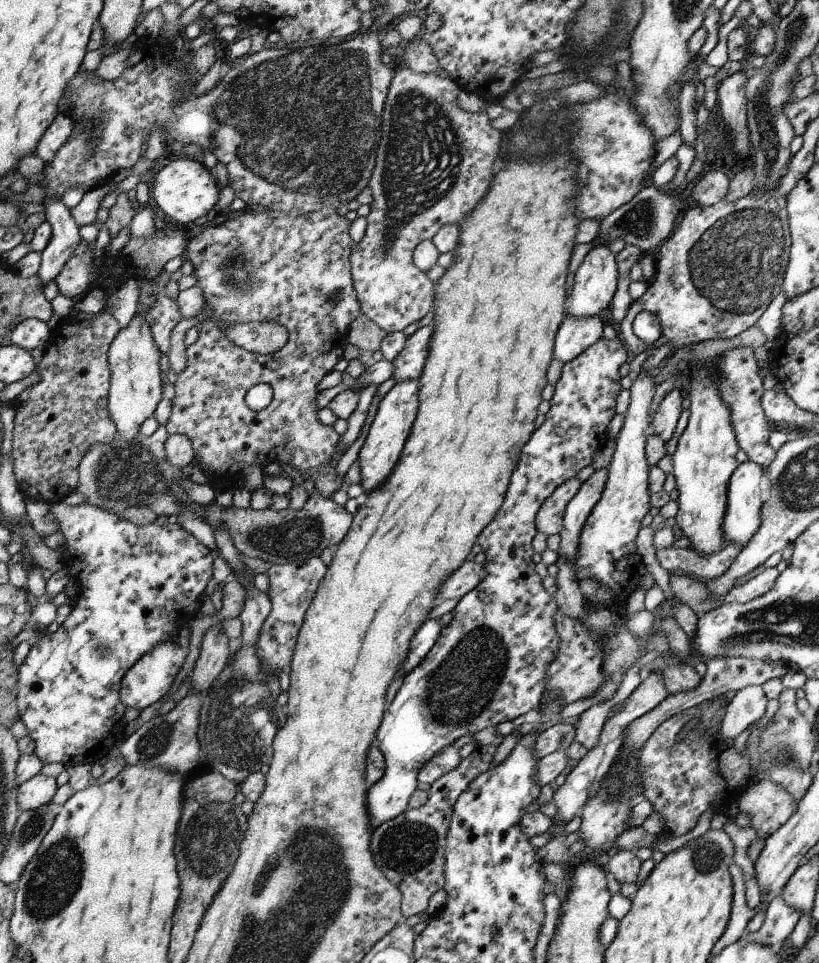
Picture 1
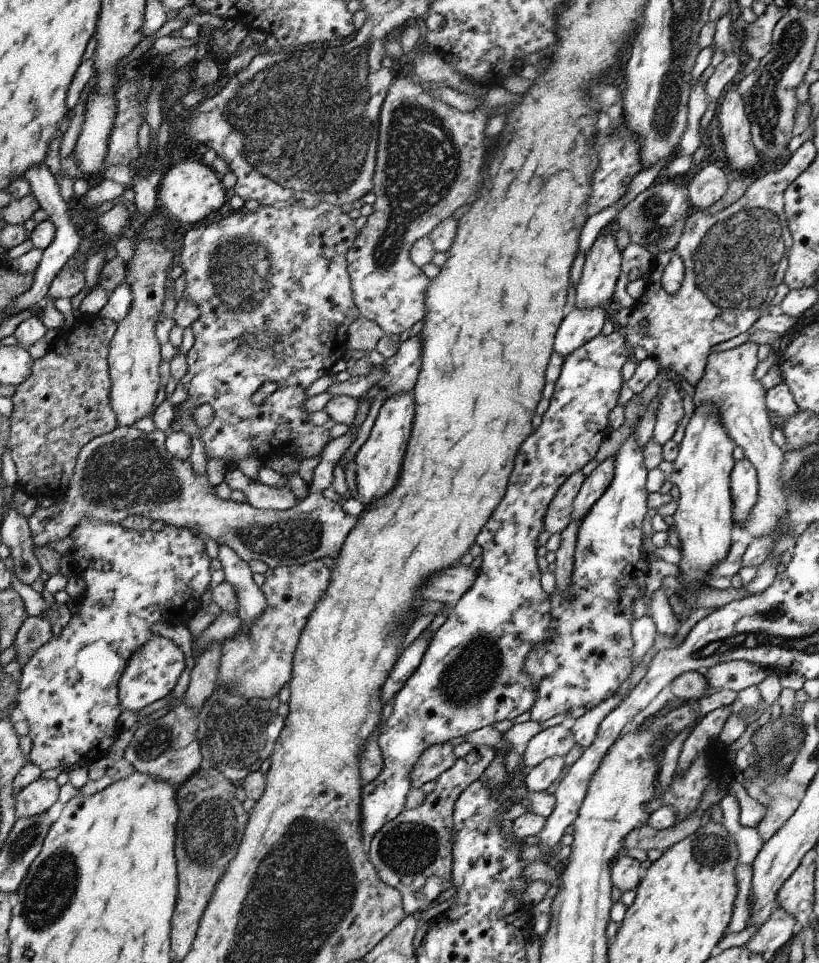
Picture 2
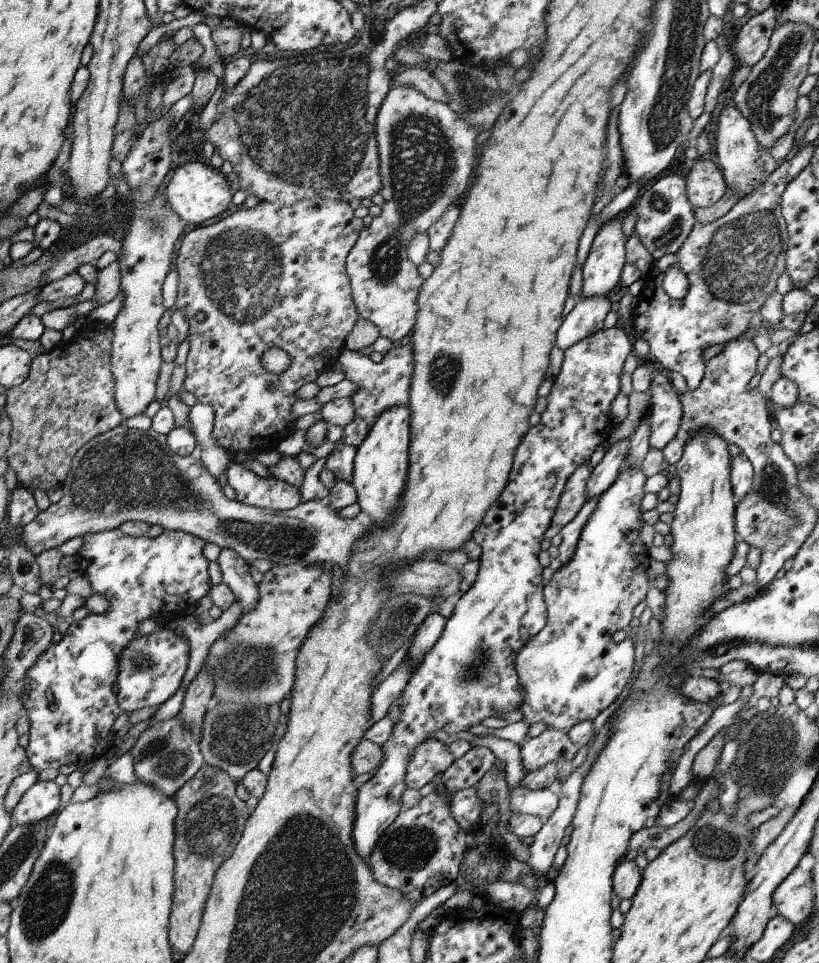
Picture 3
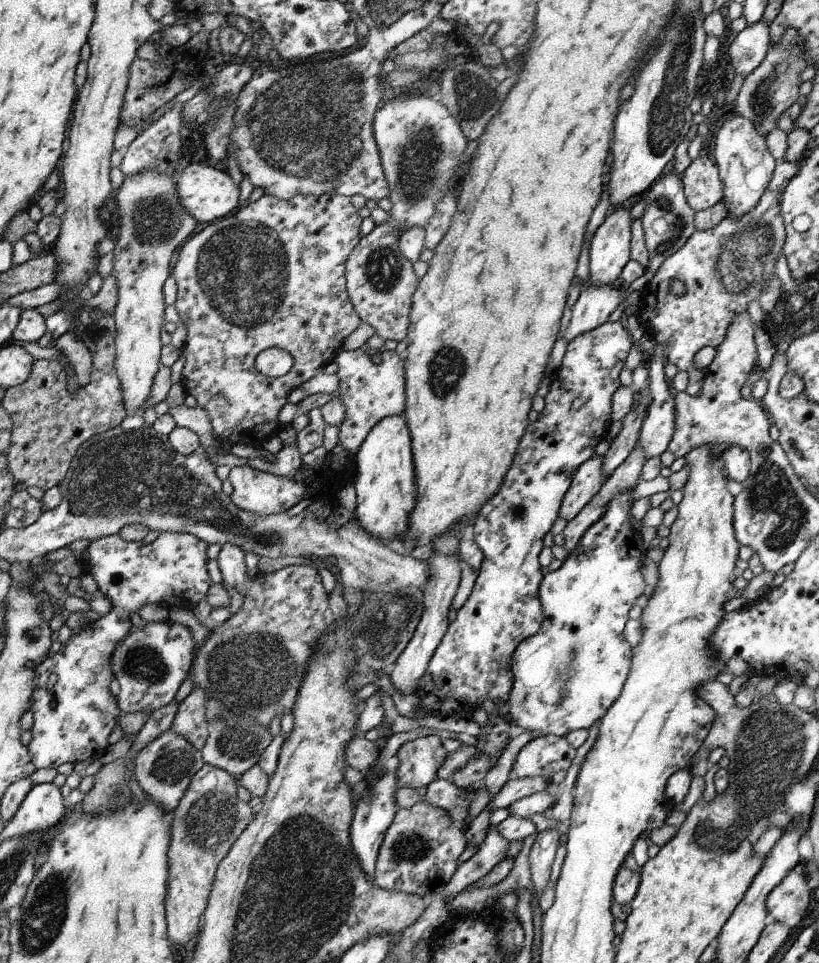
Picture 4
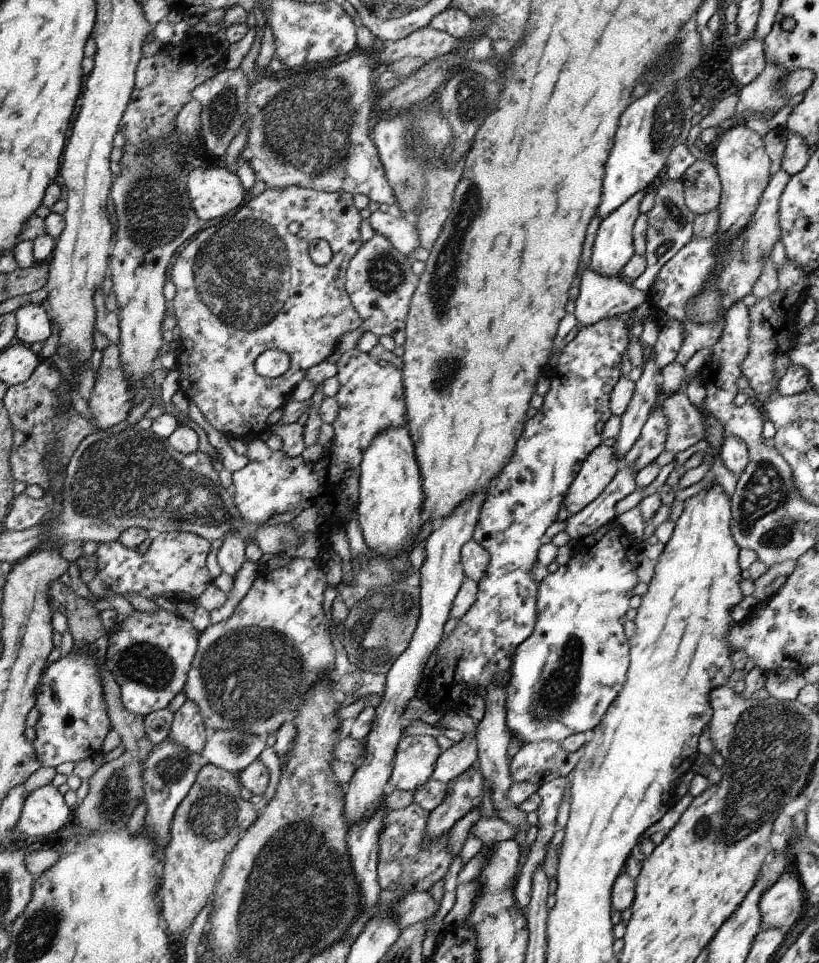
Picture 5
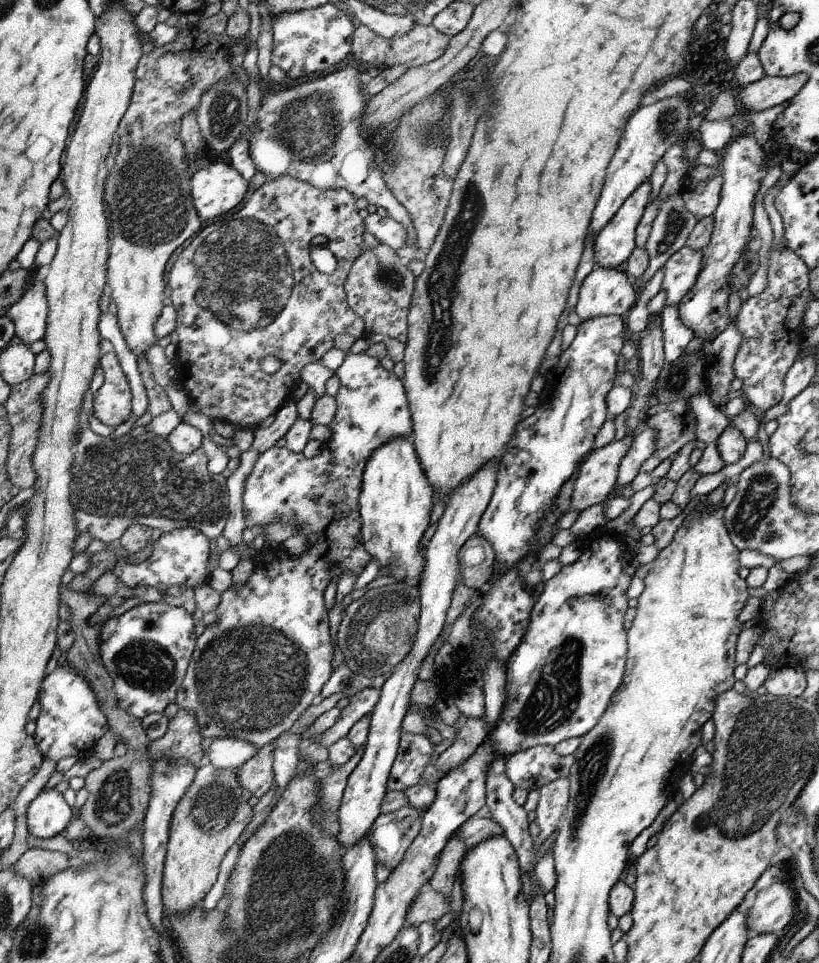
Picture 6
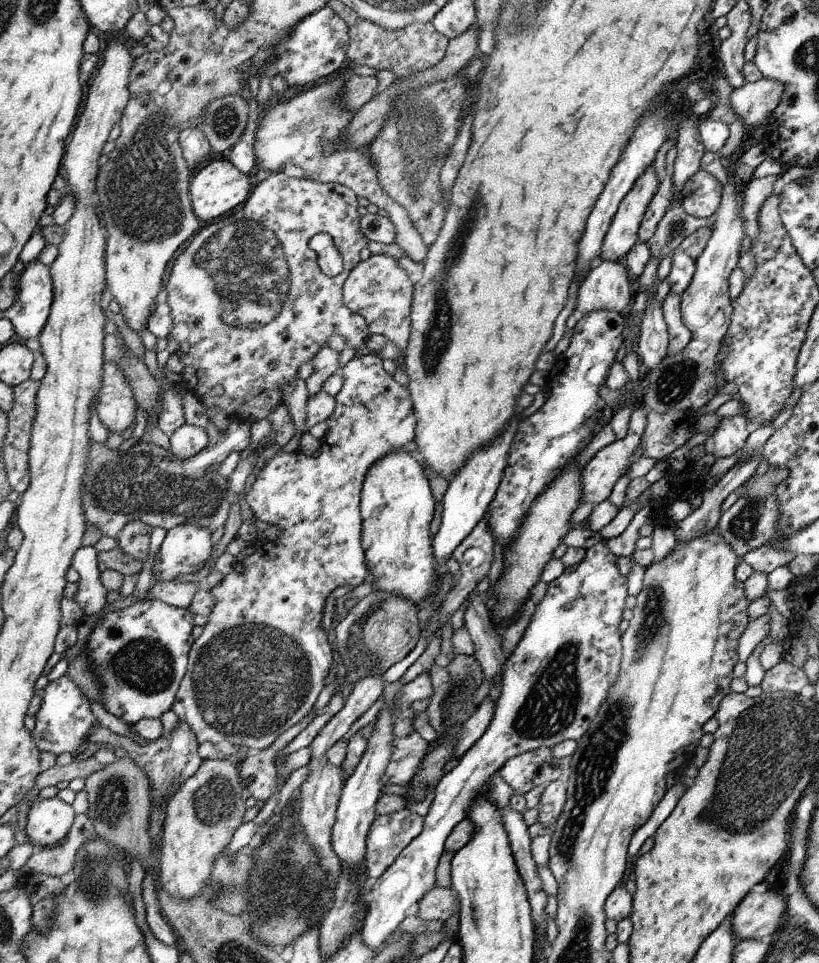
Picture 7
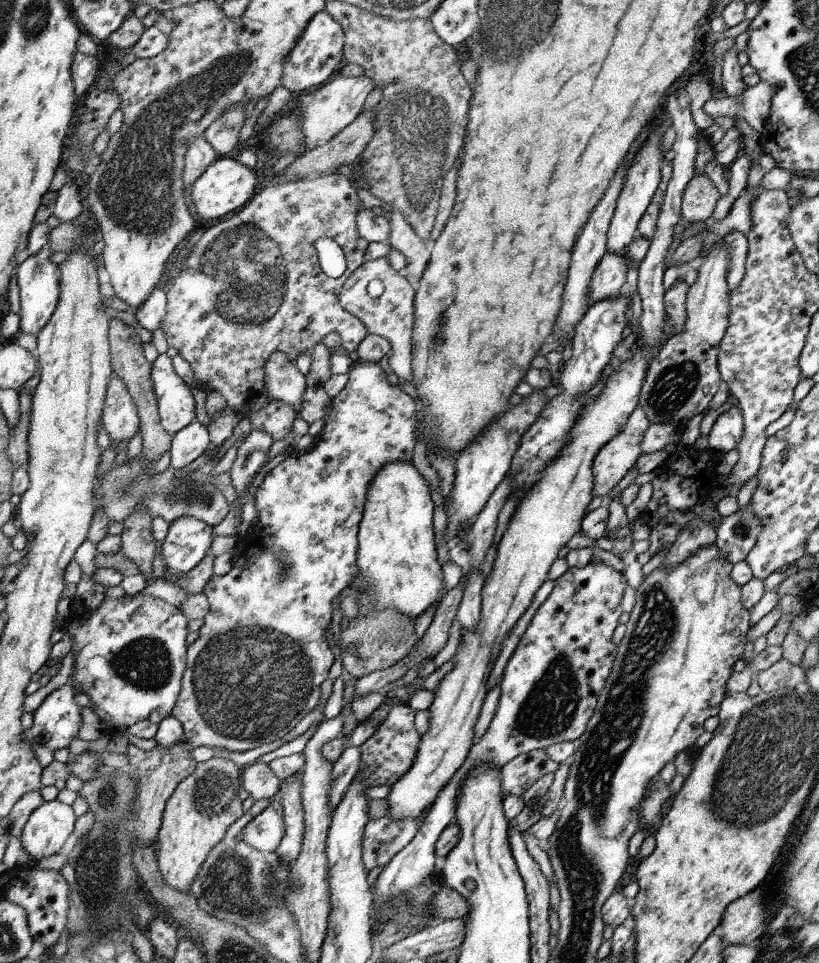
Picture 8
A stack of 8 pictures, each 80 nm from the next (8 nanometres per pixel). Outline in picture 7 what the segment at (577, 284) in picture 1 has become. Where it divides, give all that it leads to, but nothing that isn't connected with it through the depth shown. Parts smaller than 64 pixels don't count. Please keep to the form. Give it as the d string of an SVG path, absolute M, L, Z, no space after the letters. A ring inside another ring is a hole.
M652 165L640 175L619 204L602 243L600 260L624 260L638 241L637 232L659 185Z

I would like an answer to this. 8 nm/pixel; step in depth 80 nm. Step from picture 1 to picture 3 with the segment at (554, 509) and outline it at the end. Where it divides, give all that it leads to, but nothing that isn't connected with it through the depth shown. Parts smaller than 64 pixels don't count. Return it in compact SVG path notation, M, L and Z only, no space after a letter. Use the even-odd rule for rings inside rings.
M589 463L579 466L568 479L564 492L558 501L551 524L566 526L578 514L587 501L586 485L590 480L593 468Z

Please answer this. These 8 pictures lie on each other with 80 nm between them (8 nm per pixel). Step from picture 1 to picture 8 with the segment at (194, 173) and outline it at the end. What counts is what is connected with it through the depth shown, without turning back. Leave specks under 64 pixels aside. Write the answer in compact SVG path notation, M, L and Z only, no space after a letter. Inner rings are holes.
M234 155L218 158L192 185L191 192L188 193L191 209L202 220L218 220L230 214L234 208L242 208L244 204L250 203L256 195L256 182L258 178L254 170L246 168Z

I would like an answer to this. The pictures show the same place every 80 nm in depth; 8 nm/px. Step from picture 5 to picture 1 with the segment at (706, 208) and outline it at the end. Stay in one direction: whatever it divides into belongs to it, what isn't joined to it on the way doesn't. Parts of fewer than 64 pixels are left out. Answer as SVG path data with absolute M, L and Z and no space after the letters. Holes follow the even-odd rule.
M709 170L696 179L691 195L698 205L709 207L722 201L728 189L728 176L718 170Z

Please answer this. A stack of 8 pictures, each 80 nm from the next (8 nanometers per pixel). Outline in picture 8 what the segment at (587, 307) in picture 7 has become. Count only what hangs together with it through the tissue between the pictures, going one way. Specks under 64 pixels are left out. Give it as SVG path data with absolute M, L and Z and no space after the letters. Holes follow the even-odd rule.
M606 251L591 278L591 306L599 300L626 293L623 287L626 282L628 264L628 257L625 253Z

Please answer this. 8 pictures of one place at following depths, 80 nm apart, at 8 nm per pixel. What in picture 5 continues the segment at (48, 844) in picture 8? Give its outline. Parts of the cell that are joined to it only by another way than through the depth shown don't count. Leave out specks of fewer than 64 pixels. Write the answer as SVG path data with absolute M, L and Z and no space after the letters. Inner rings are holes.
M46 785L31 792L24 801L14 836L22 834L29 840L33 836L46 836L60 830L70 816L70 808L62 802L62 794L54 786Z

